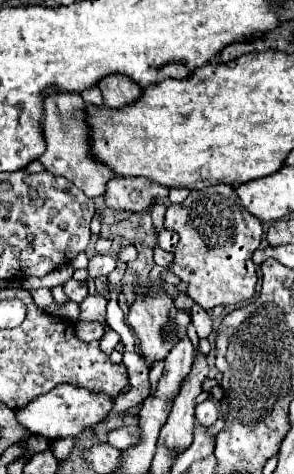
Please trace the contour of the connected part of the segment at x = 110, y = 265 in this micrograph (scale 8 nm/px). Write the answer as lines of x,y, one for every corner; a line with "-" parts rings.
91,256
89,268
87,268
89,270
87,282
95,280
99,276
107,276
109,272
113,272
113,268
115,268
115,258
111,258
111,256

